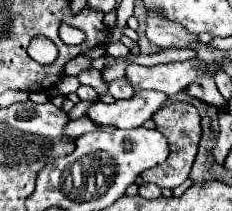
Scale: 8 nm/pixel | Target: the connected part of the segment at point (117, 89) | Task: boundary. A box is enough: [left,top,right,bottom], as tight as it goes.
[109,79,135,99]

